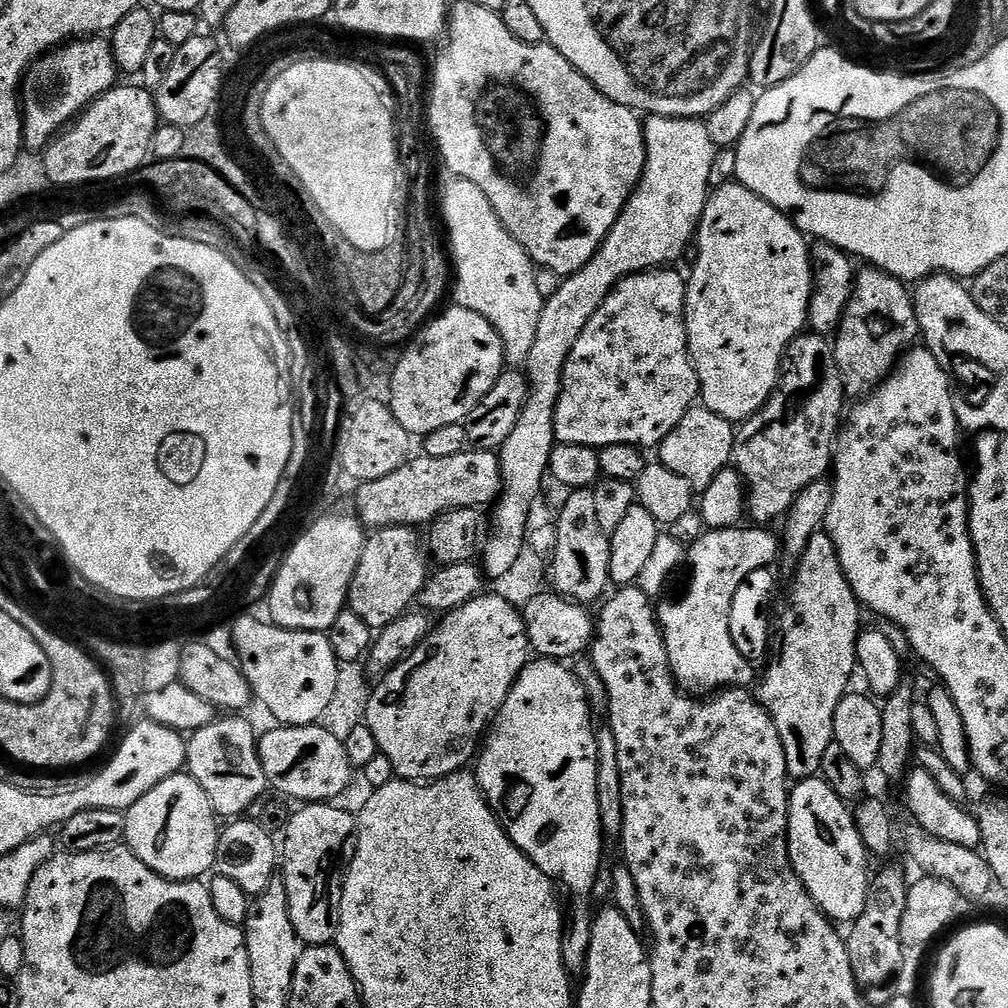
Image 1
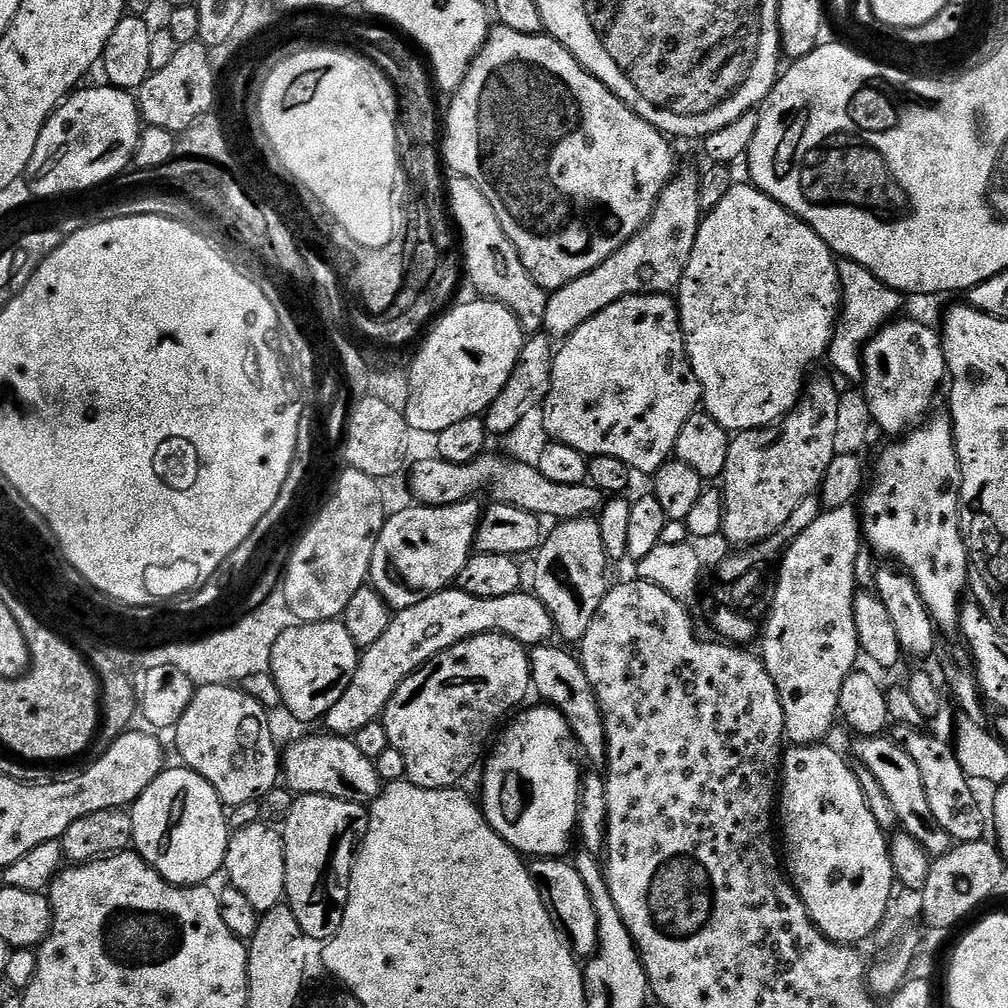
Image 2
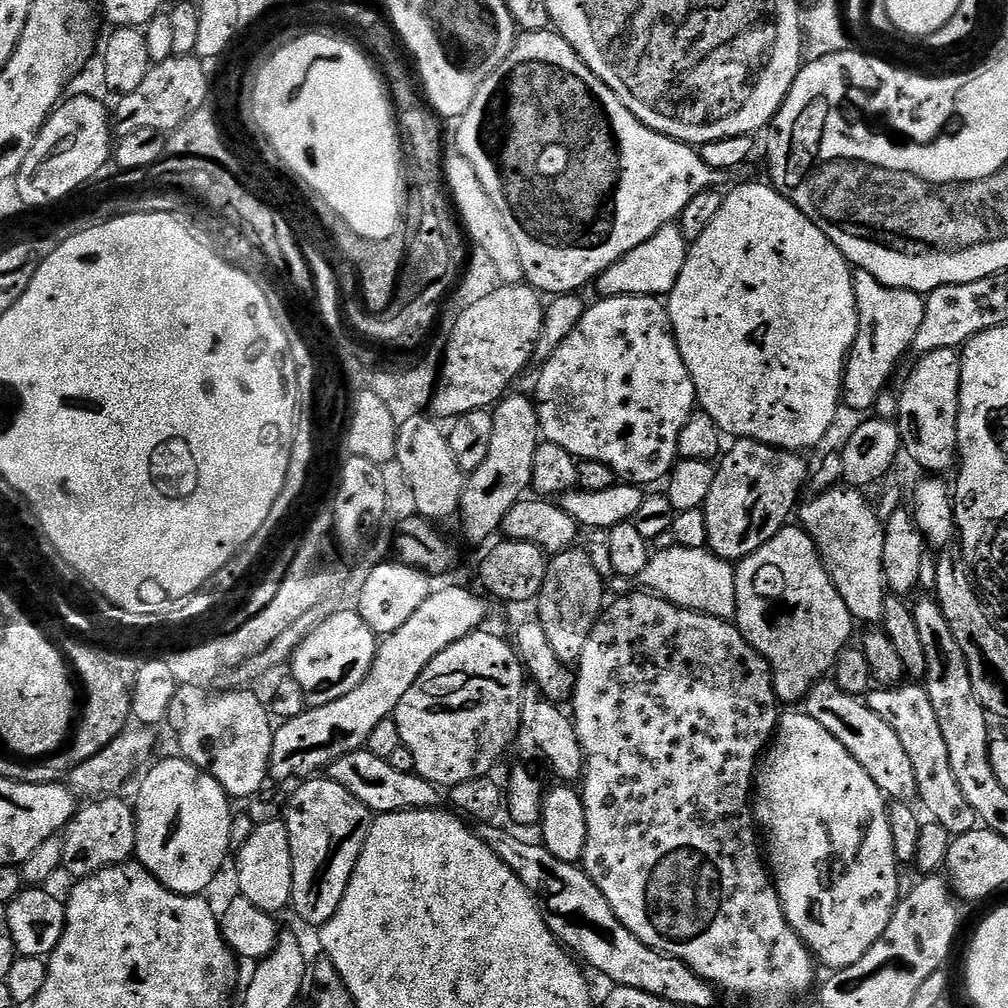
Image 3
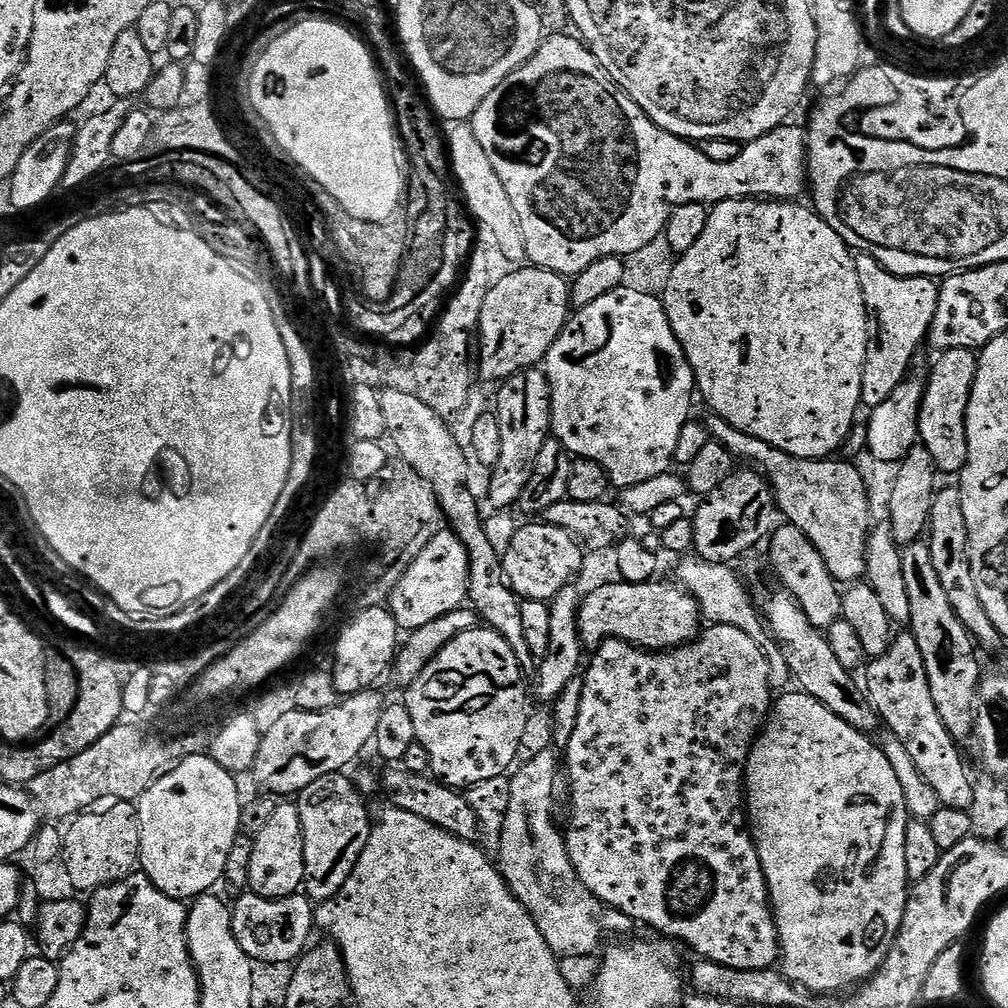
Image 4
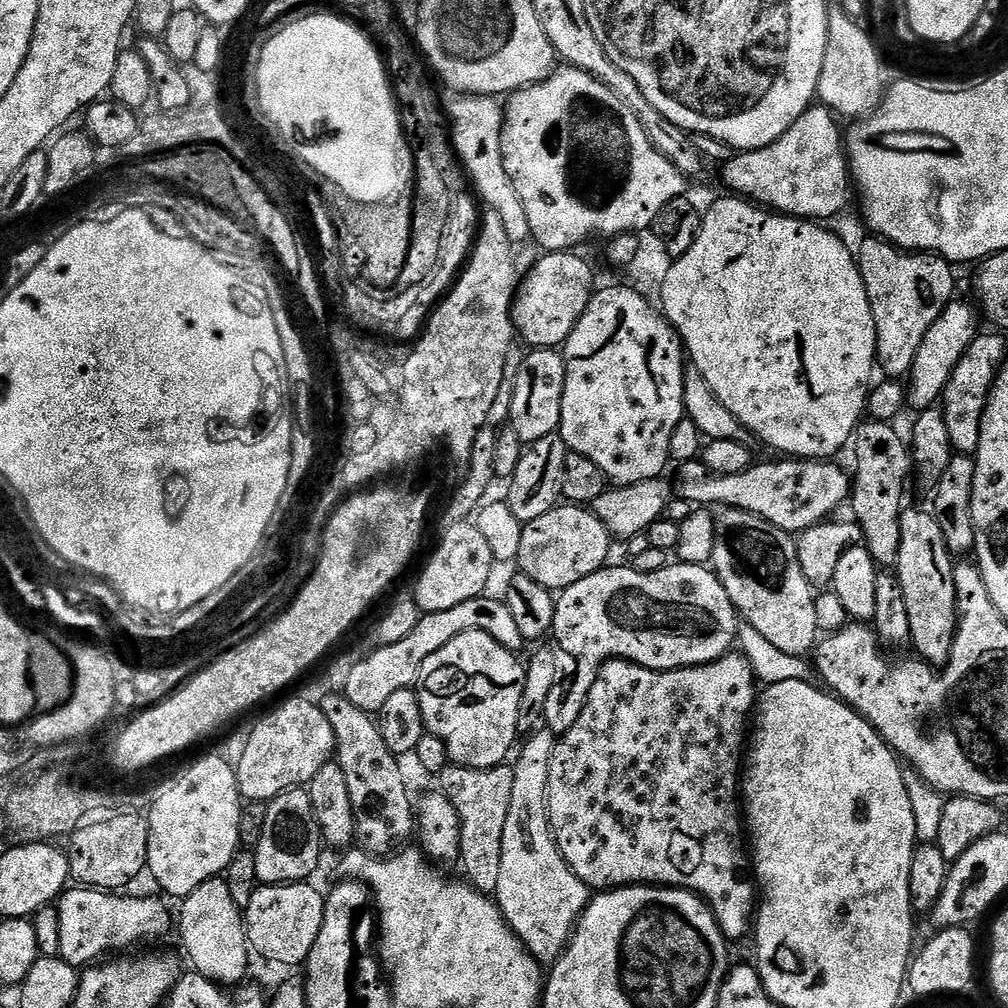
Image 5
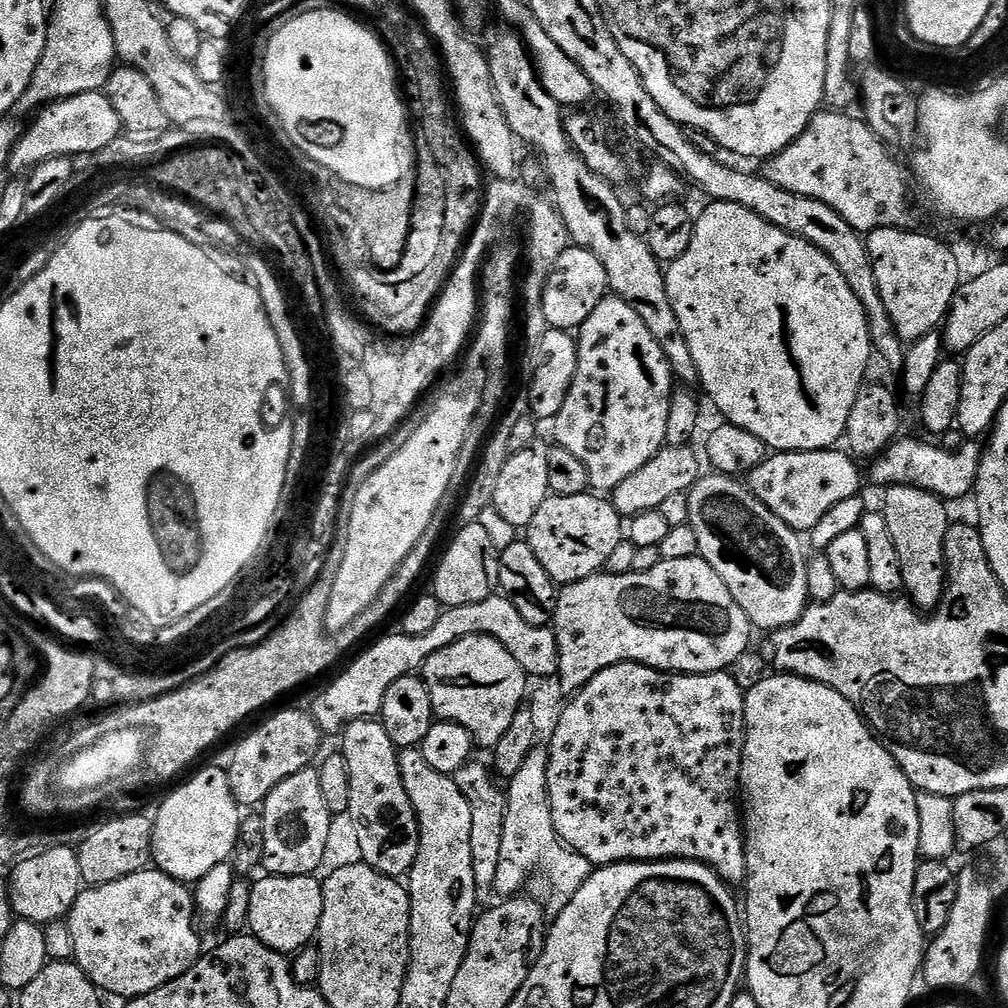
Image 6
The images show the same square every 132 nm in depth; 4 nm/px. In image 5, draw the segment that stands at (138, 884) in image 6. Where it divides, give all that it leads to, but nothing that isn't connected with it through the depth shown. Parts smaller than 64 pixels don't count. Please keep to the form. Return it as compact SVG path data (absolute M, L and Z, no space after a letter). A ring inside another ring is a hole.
M83 886L69 887L58 901L62 926L60 959L80 970L85 966L95 965L109 954L127 953L124 952L127 948L142 943L147 936L152 940L160 940L171 928L173 931L173 913L172 916L168 913L168 908L159 900L161 899L159 895L156 895L157 897L124 895L128 894Z

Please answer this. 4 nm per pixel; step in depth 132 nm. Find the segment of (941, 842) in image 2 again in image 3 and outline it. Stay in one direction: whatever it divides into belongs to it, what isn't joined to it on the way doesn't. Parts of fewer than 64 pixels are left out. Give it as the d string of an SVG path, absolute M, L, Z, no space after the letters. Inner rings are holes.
M825 678L808 692L806 711L814 718L814 722L822 722L854 758L874 778L881 792L892 798L912 798L917 795L918 781L914 762L910 754L906 754L906 746L898 742L898 734L874 710L870 710L867 699L852 696L844 692L835 679Z

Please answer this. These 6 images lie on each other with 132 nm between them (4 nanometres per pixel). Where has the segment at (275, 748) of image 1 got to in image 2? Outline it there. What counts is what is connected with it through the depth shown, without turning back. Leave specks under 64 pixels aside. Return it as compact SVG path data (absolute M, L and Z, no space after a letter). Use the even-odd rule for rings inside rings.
M311 736L294 740L282 752L282 780L293 793L301 796L322 794L346 802L371 806L380 797L382 781L376 761L358 750L355 739L346 736Z

